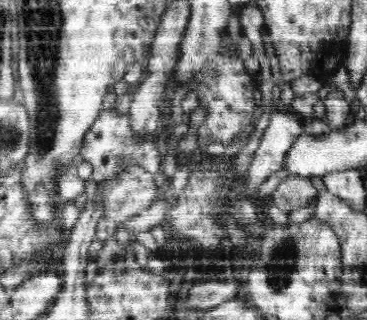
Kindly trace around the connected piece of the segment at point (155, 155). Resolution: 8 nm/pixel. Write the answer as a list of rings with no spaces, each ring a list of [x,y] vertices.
[[[103,110],[96,121],[92,123],[86,133],[82,149],[80,149],[79,160],[84,160],[92,165],[91,177],[98,183],[106,182],[110,177],[122,173],[132,166],[140,166],[152,176],[162,175],[163,161],[160,151],[154,143],[154,136],[139,141],[132,130],[132,122],[129,121],[128,114],[118,113],[116,110]]]

